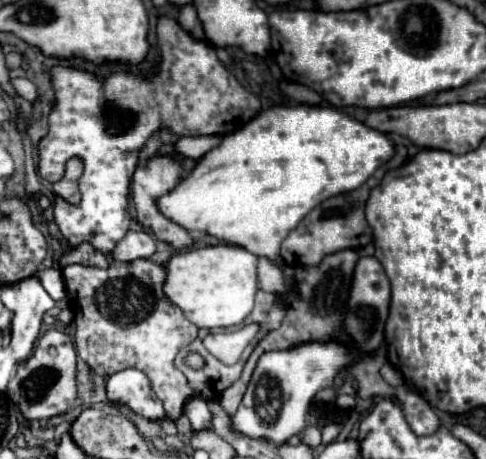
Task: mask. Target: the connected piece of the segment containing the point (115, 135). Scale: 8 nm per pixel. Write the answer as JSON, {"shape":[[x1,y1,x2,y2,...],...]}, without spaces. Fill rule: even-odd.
{"shape":[[159,18,157,38,161,48,161,64,157,68,157,76,153,80,141,80,129,72,117,72,107,76,105,80,95,78,89,72,55,66,51,70,51,80,55,88,57,104,49,114,49,132,37,144,39,150,39,168,37,174,55,184,65,174,65,164,69,158,83,160,83,174,79,178,81,202,69,204,63,198,55,198,53,202,53,220,59,226,61,234,67,238,69,246,79,246,81,242,89,242,103,254,109,254,113,246,127,234,131,224,129,214,129,180,137,166,137,156,145,140,161,128,169,128,177,136,201,136,201,134,231,134,243,128,257,112,261,104,255,94,247,92,237,78,225,70,219,62,215,48,207,40,195,40,189,32,185,32,175,20]]}

